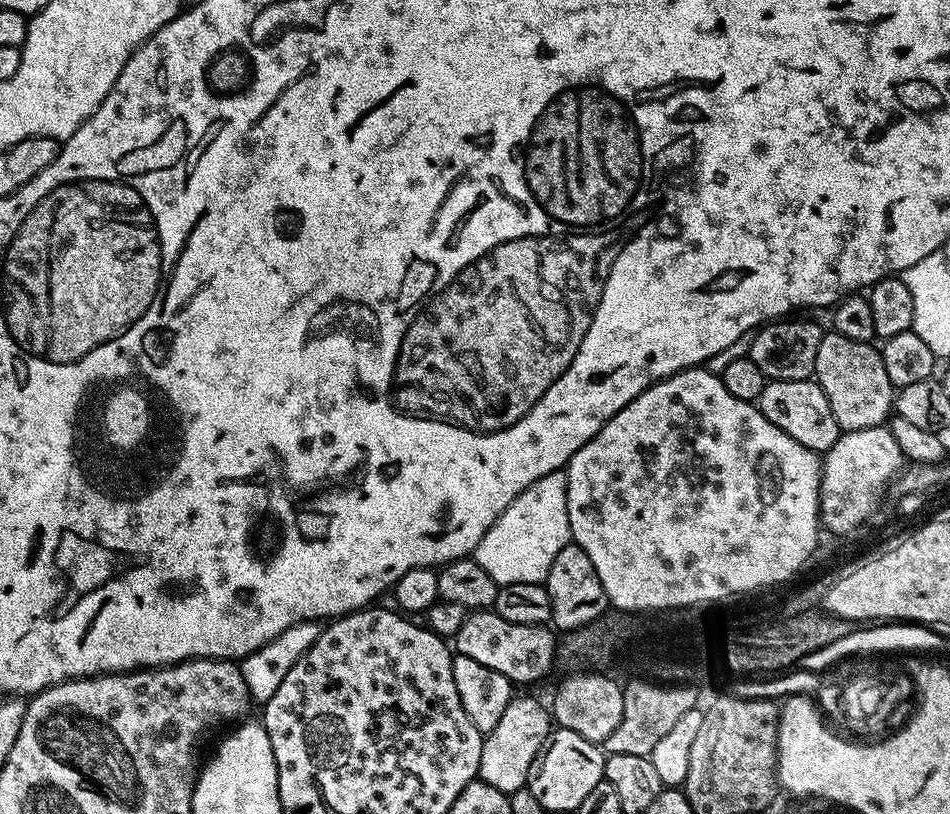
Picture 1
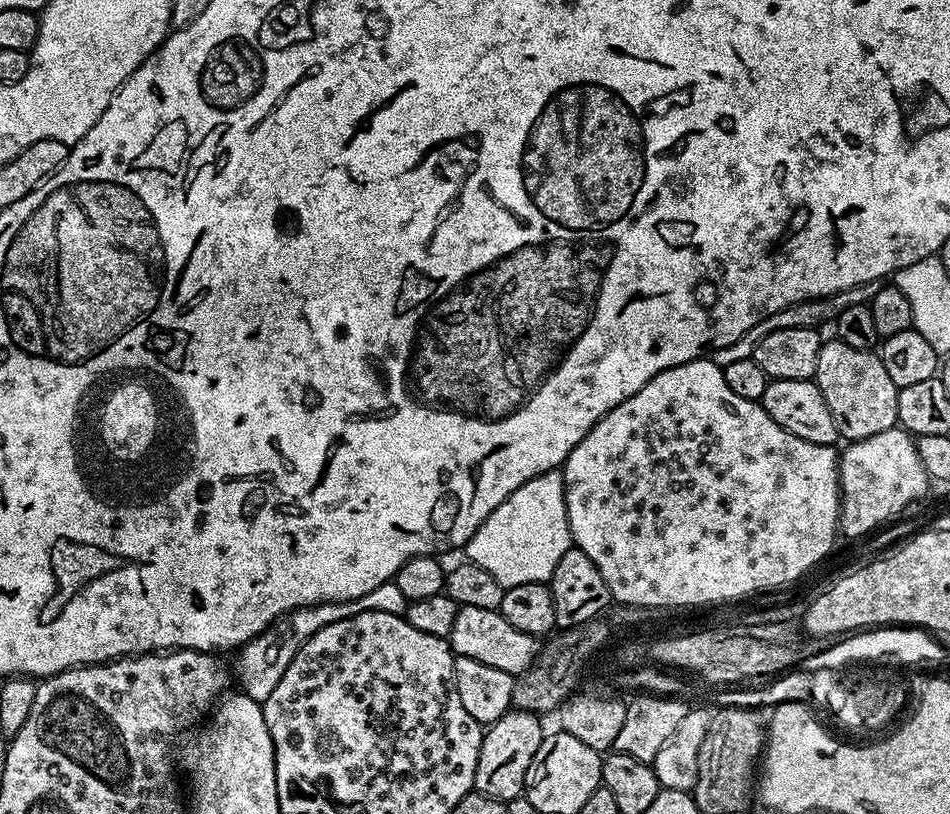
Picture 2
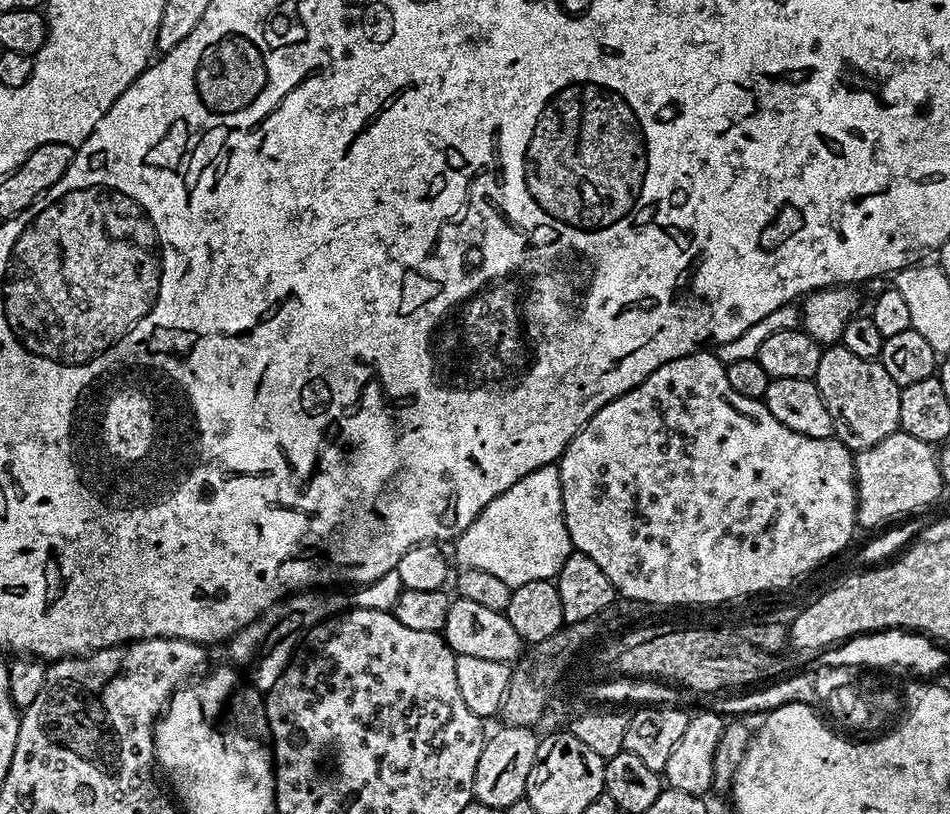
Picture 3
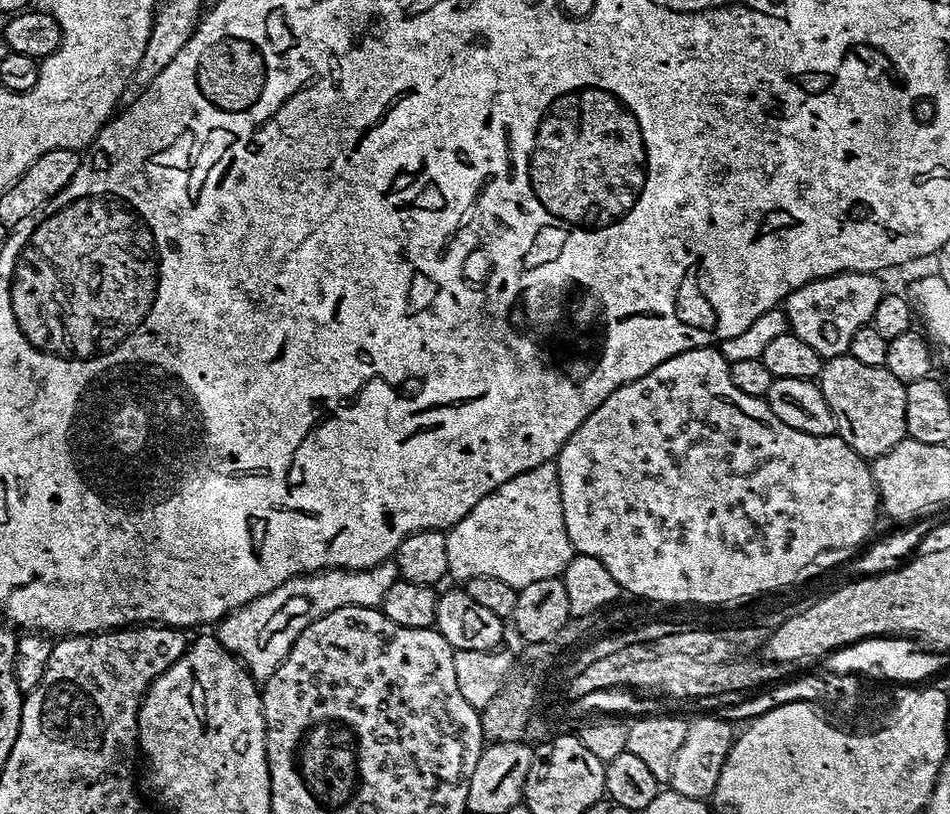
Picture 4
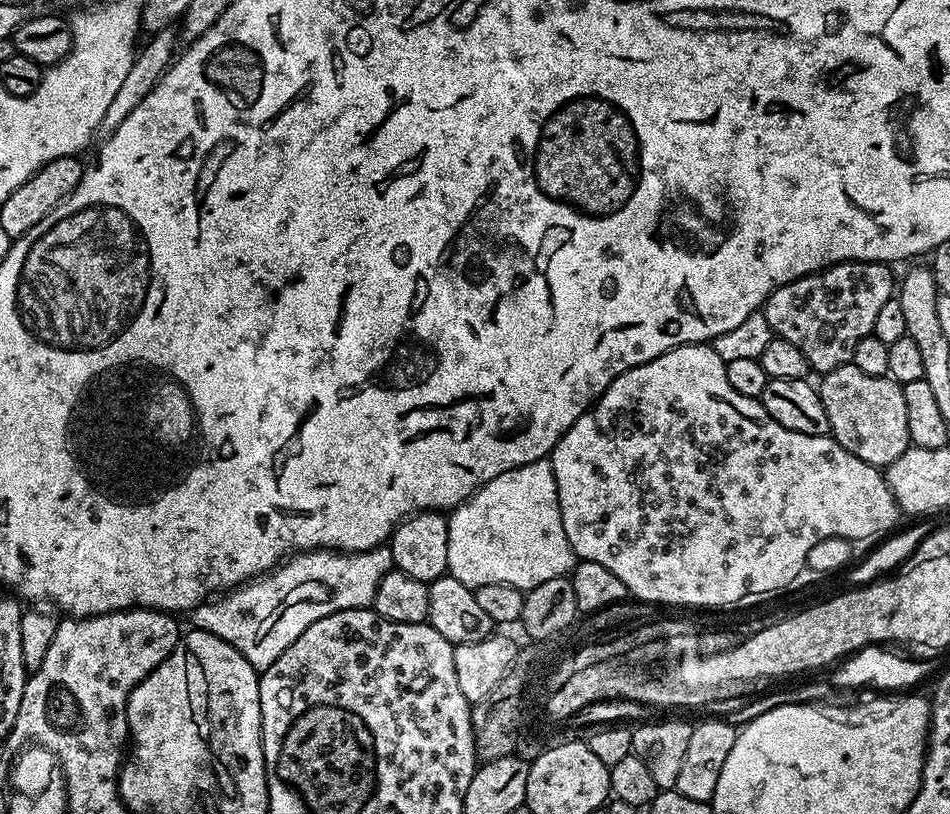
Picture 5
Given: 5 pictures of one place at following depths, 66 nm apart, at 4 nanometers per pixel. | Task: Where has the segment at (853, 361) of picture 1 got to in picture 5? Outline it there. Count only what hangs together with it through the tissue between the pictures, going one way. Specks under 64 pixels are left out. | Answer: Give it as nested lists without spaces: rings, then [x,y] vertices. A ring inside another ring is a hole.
[[[849,362],[823,373],[819,380],[822,406],[826,406],[826,418],[832,427],[830,435],[850,454],[867,464],[887,466],[910,446],[904,389],[891,376],[865,374]]]

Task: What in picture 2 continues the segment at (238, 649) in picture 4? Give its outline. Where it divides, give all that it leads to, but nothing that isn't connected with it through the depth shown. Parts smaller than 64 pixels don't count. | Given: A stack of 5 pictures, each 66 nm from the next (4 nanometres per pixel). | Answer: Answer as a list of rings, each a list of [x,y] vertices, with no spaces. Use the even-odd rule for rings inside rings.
[[[389,582],[378,586],[378,590],[370,590],[370,594],[366,594],[362,598],[348,600],[344,604],[311,604],[309,608],[296,608],[260,636],[249,640],[235,653],[237,656],[236,668],[234,664],[234,676],[235,679],[236,676],[240,679],[239,691],[243,695],[261,702],[270,698],[274,686],[278,686],[278,682],[282,682],[282,674],[286,674],[286,666],[290,666],[290,662],[294,662],[294,654],[298,654],[300,647],[314,634],[318,634],[318,630],[322,630],[322,626],[326,626],[330,622],[338,622],[342,618],[357,616],[358,613],[366,611],[404,616],[409,603],[409,600],[402,594],[402,590],[398,590],[396,583]]]

